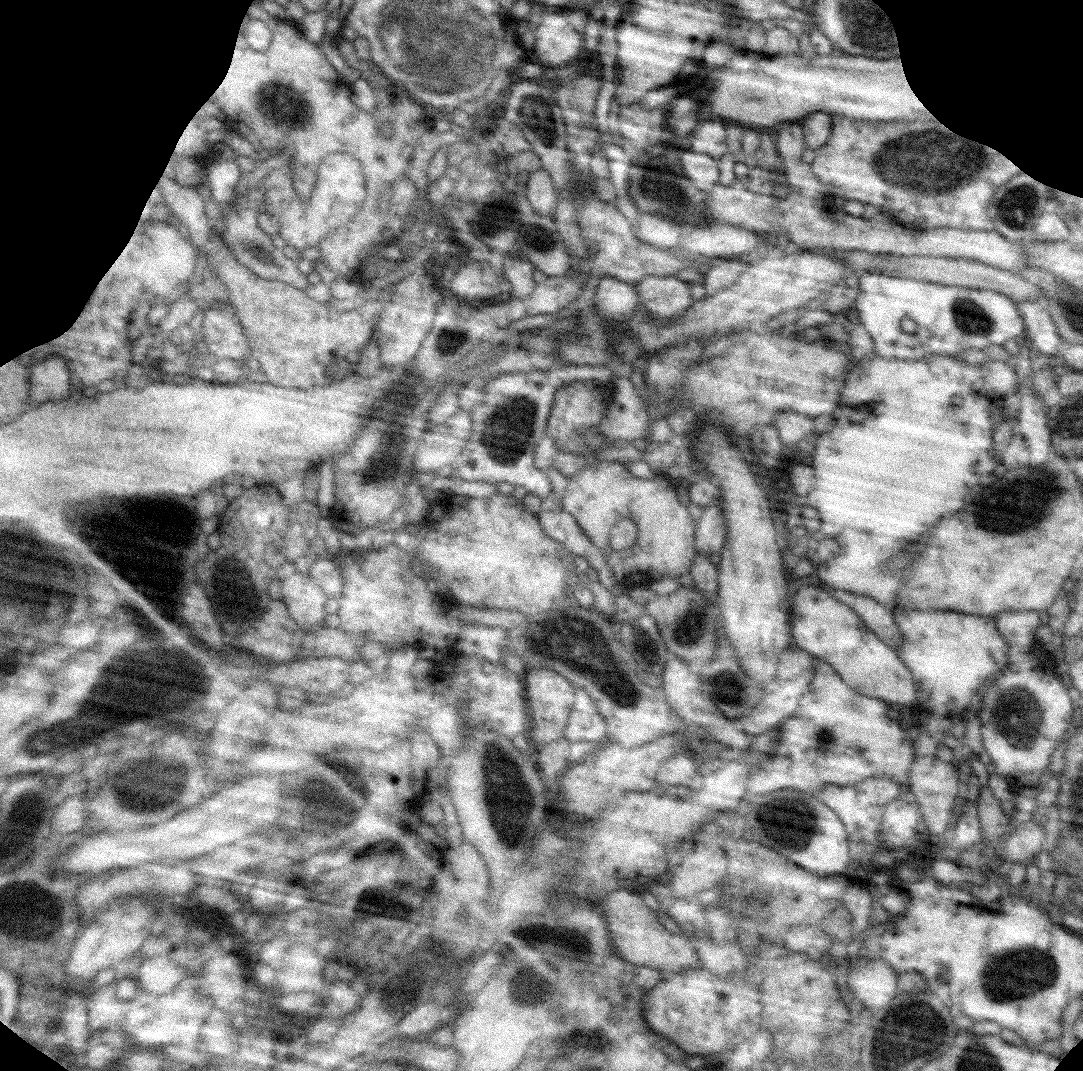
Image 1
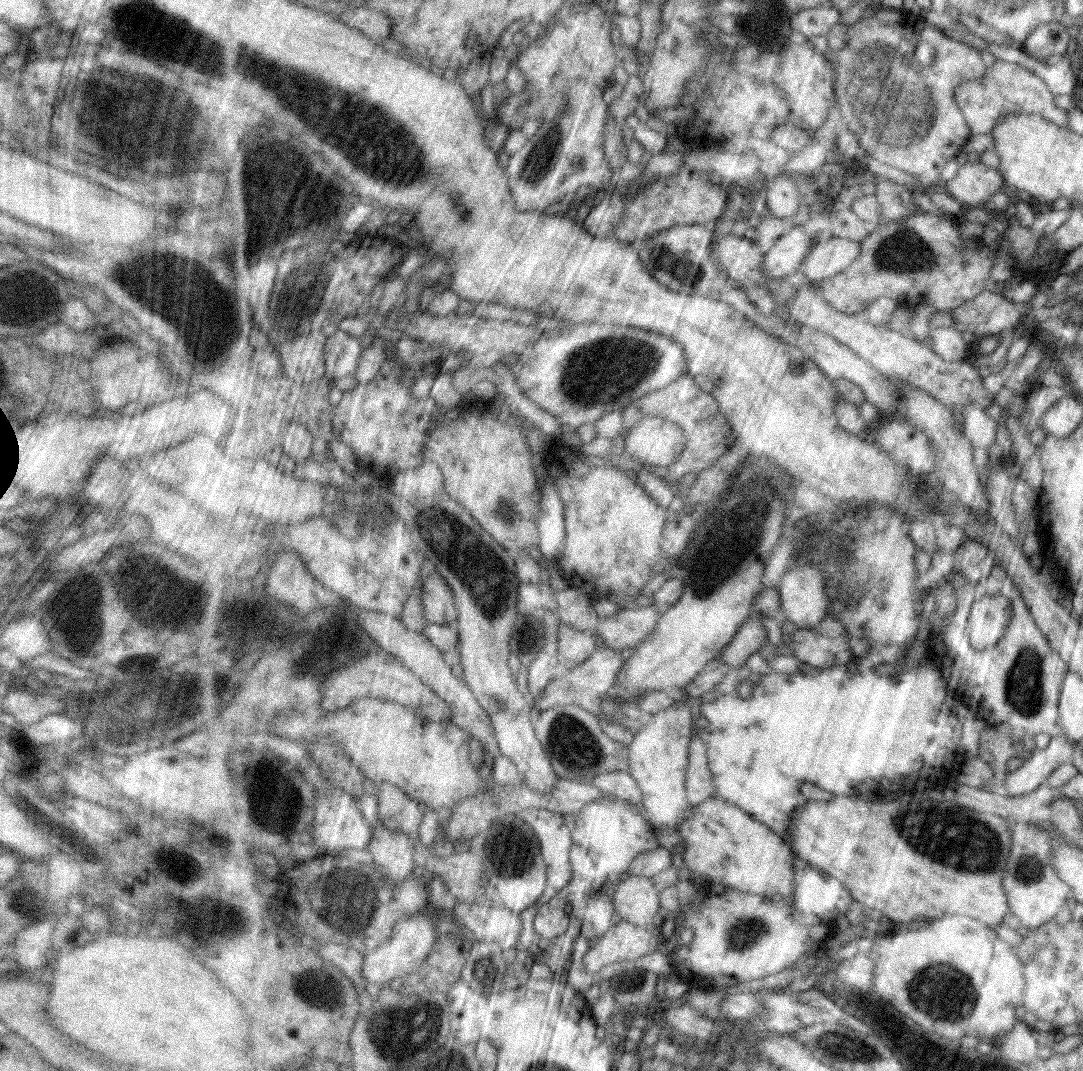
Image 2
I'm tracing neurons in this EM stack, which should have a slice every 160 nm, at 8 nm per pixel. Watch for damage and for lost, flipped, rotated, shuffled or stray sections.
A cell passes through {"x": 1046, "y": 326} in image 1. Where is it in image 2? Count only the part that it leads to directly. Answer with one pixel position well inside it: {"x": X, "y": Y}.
{"x": 1081, "y": 706}

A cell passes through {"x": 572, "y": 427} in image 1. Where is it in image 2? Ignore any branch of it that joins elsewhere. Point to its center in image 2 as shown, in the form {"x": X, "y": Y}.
{"x": 708, "y": 436}

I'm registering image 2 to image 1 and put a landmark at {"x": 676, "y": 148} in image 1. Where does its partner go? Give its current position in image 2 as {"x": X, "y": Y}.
{"x": 964, "y": 323}

